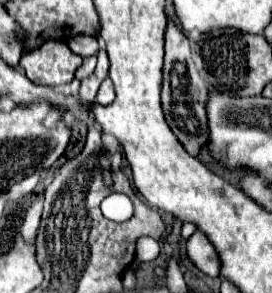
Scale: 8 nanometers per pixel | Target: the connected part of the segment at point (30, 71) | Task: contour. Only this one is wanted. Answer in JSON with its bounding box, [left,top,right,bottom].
[20,40,82,86]

